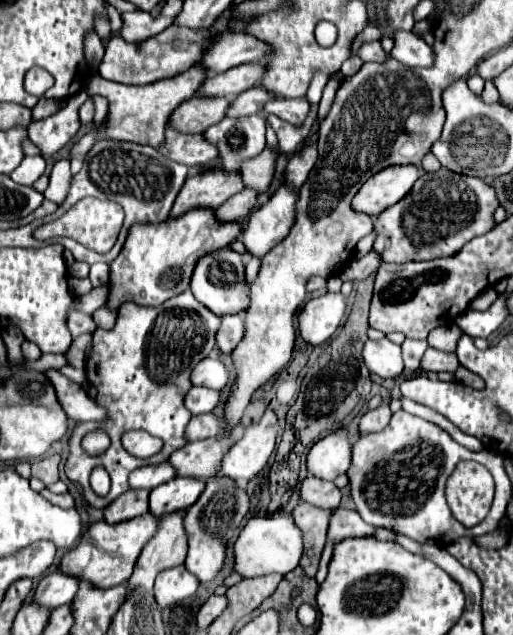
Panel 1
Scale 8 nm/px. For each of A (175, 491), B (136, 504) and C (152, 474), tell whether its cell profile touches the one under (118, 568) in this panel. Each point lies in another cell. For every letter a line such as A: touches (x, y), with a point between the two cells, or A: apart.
A: touches (155, 514)
B: touches (125, 520)
C: apart

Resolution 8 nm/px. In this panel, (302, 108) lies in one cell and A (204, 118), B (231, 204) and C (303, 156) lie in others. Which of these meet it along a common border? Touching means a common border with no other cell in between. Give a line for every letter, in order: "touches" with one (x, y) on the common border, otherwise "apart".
A: apart
B: apart
C: apart

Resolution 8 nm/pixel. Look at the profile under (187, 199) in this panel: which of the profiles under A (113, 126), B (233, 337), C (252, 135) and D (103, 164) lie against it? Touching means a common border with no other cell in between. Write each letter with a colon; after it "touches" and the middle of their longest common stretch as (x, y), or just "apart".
A: apart
B: apart
C: touches (228, 170)
D: touches (178, 193)

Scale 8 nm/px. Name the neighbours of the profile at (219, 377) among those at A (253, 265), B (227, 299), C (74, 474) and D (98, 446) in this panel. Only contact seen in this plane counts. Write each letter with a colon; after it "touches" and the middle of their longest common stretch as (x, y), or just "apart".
A: apart
B: apart
C: touches (195, 366)
D: apart

